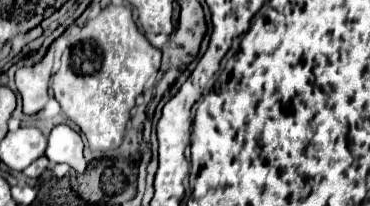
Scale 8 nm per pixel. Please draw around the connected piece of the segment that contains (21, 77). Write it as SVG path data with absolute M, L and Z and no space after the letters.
M50 49L40 63L16 71L16 89L22 97L22 111L26 115L34 115L46 105L52 65L54 65L54 51Z

